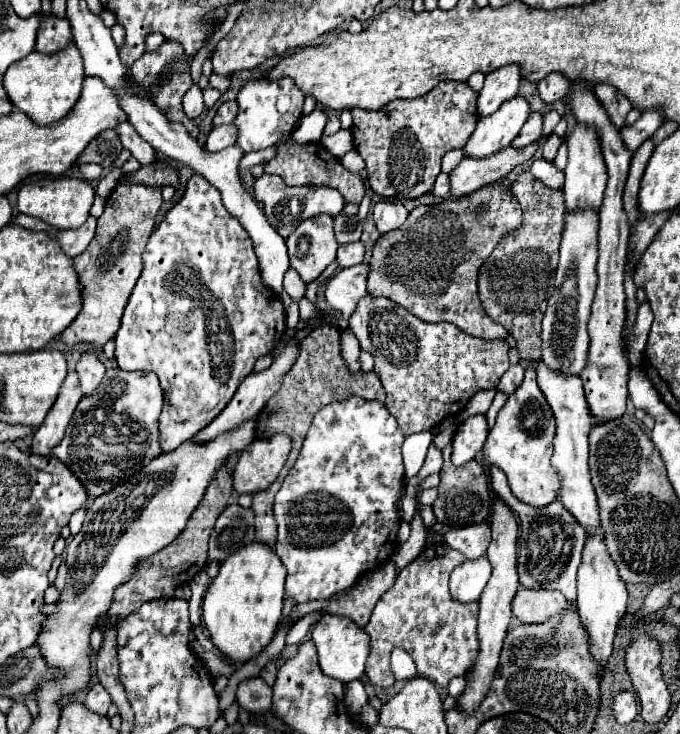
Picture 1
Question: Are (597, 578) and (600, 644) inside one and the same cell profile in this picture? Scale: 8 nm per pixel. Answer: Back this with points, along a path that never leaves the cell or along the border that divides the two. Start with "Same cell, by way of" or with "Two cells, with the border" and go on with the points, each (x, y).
Same cell, by way of (592, 611)

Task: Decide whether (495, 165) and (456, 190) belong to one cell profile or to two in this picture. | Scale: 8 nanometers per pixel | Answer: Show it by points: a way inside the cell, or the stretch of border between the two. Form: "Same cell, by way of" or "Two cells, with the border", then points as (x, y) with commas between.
Same cell, by way of (479, 175)

